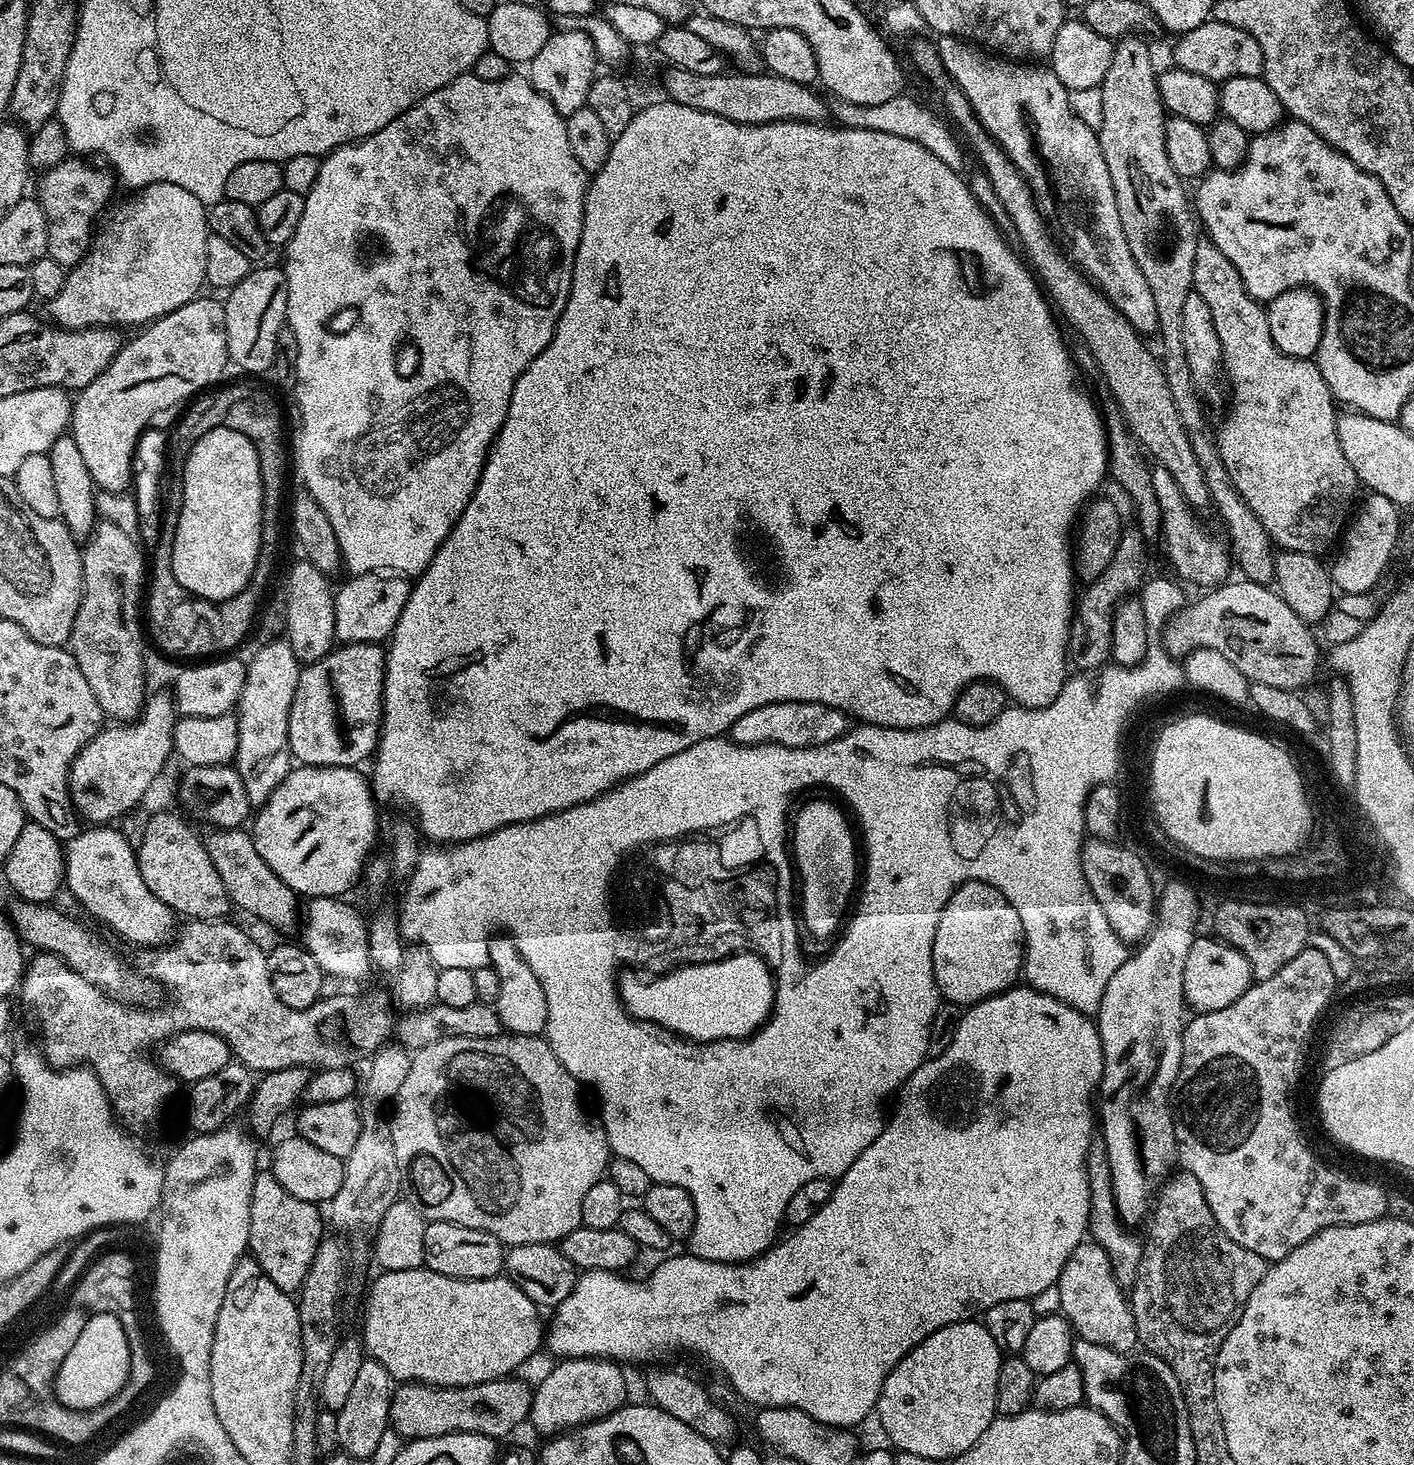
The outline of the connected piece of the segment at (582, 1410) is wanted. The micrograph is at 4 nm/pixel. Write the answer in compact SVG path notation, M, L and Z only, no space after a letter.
M583 1356L577 1360L571 1358L561 1359L559 1362L556 1362L556 1365L549 1370L548 1373L544 1376L544 1381L540 1385L535 1385L534 1391L532 1393L532 1410L530 1413L530 1424L533 1424L538 1431L544 1435L544 1438L551 1438L559 1433L567 1432L569 1428L576 1428L579 1424L589 1424L592 1420L601 1420L603 1416L608 1416L612 1412L616 1412L619 1408L623 1408L625 1404L629 1403L630 1396L628 1396L628 1384L624 1381L624 1372L619 1363L614 1360L607 1358L597 1358L594 1356Z

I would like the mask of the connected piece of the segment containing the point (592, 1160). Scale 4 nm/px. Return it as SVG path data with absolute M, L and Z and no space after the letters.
M501 1034L494 1038L442 1038L438 1042L430 1042L424 1048L415 1049L410 1064L410 1074L406 1074L406 1082L402 1082L402 1090L398 1090L396 1099L390 1108L390 1119L392 1121L392 1137L394 1138L394 1154L398 1158L398 1166L400 1167L400 1179L402 1181L403 1191L406 1193L407 1199L412 1201L425 1221L431 1222L441 1220L442 1222L454 1222L458 1226L470 1226L474 1230L486 1230L490 1234L494 1234L494 1238L498 1238L501 1244L511 1246L513 1244L556 1244L566 1238L566 1234L570 1234L575 1228L581 1227L582 1218L582 1202L585 1201L586 1194L590 1188L598 1181L605 1179L609 1168L610 1149L608 1139L604 1133L604 1125L592 1120L588 1117L588 1112L584 1109L584 1104L580 1101L580 1091L582 1085L579 1080L575 1080L568 1071L562 1066L562 1062L558 1062L558 1058L554 1054L554 1050L548 1045L547 1039L538 1036L514 1036L511 1034Z

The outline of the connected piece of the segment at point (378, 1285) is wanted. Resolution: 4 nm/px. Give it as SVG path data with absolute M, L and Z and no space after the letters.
M426 1267L414 1270L394 1270L393 1272L381 1271L379 1275L380 1277L373 1282L372 1289L368 1292L368 1301L364 1304L362 1339L365 1353L371 1359L382 1362L382 1366L386 1366L386 1370L392 1375L393 1381L432 1384L436 1388L461 1388L491 1380L502 1380L511 1377L515 1373L512 1371L522 1367L539 1350L540 1344L542 1348L545 1343L546 1324L545 1321L544 1324L540 1321L541 1309L533 1300L526 1298L526 1294L522 1294L519 1286L513 1280L508 1279L507 1275L501 1274L485 1280L459 1280L450 1278L446 1274L438 1274Z

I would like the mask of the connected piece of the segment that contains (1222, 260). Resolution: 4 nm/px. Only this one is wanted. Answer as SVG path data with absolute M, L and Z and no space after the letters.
M1207 238L1197 242L1192 286L1210 305L1214 330L1218 330L1218 342L1222 344L1222 368L1230 385L1230 396L1232 392L1232 413L1216 432L1217 448L1229 471L1230 482L1258 516L1277 549L1311 556L1324 554L1332 543L1332 547L1337 543L1358 500L1354 466L1350 466L1338 440L1338 411L1332 391L1326 386L1315 359L1287 356L1274 346L1265 305L1248 293L1238 270L1234 270L1234 262Z

